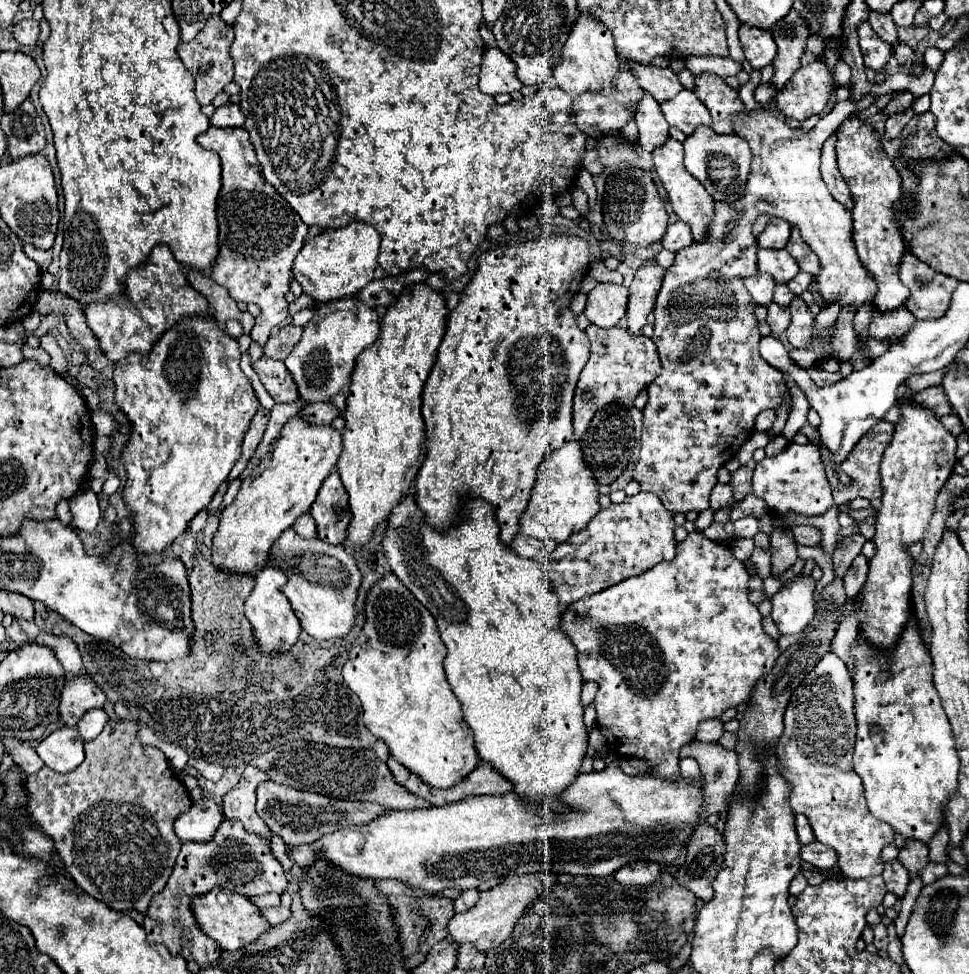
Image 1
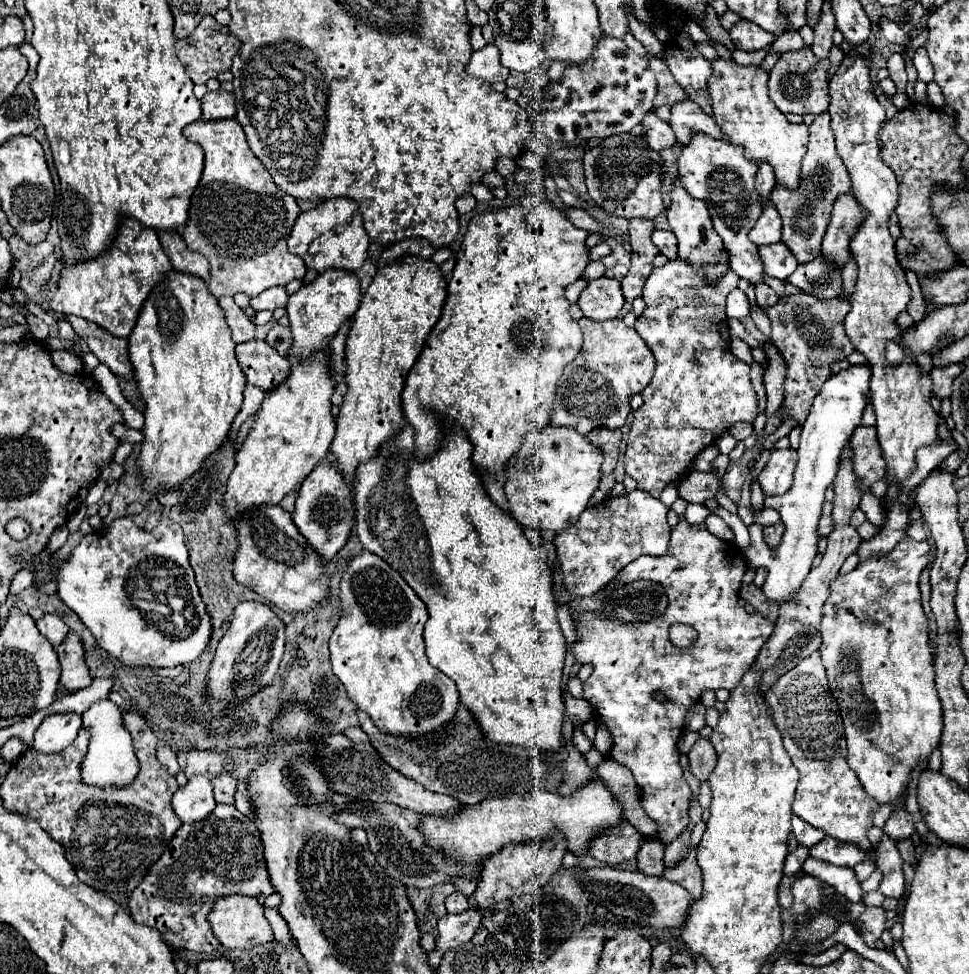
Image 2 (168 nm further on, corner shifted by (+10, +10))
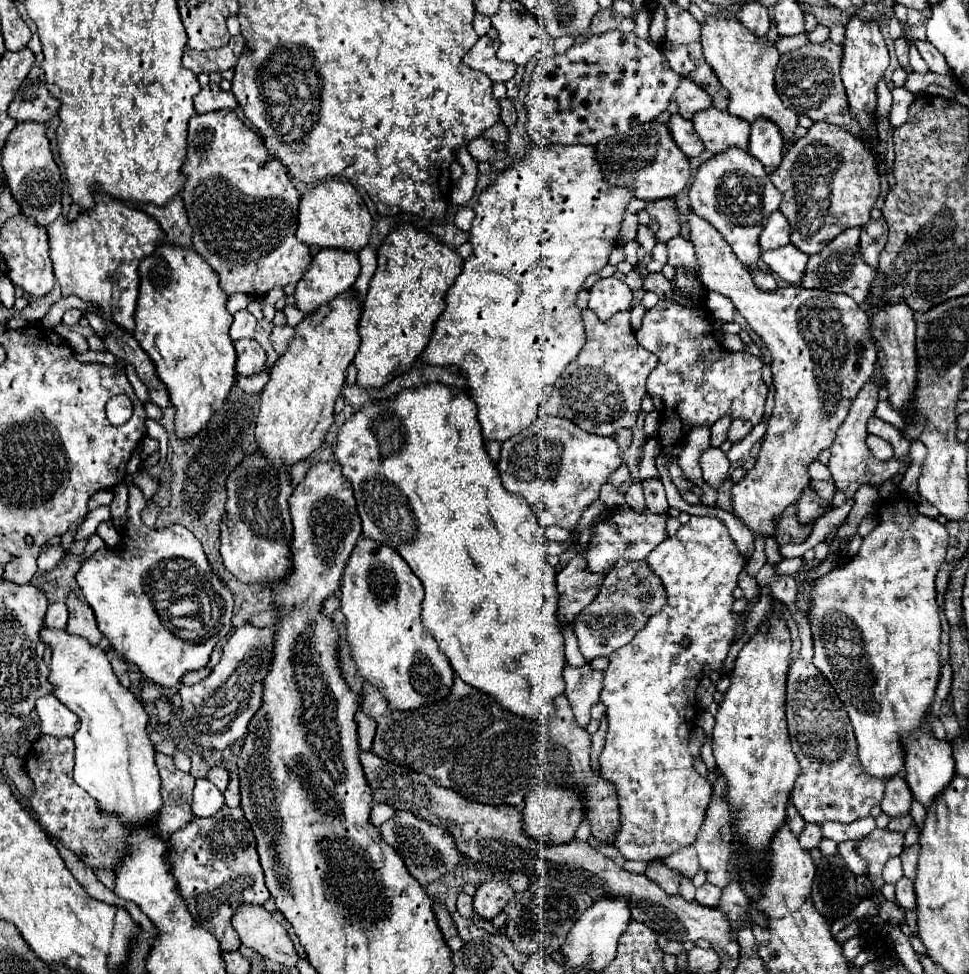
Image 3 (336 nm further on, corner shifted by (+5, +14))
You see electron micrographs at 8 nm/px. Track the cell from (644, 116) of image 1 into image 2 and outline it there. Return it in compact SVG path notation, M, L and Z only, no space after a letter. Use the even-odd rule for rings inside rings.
M648 111L644 117L642 117L642 123L644 127L644 133L642 133L642 139L650 145L650 149L654 151L662 151L666 147L672 147L676 143L676 137L670 129L668 123L662 123L660 117L654 113L654 111Z

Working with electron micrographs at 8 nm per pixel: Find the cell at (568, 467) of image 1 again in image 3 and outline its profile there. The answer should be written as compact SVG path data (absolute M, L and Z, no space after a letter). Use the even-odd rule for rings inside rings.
M539 413L535 421L501 445L497 469L503 487L527 499L539 525L559 525L573 531L583 511L599 497L599 489L621 465L619 447L613 437L589 435L569 419ZM515 477L547 477L543 481L519 481Z

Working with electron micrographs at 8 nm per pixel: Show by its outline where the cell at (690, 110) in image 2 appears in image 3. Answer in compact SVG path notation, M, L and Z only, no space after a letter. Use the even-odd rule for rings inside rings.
M705 109L693 117L693 125L705 145L713 155L723 153L729 147L739 147L749 151L749 121L731 115L729 111Z

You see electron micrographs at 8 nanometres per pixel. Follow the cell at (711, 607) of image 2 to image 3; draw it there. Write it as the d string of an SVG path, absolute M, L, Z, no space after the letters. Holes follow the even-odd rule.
M691 517L689 523L673 537L667 537L661 545L657 545L657 549L649 553L647 561L667 587L667 605L655 613L641 631L637 631L625 649L617 649L617 653L609 657L611 663L605 671L605 687L601 691L609 729L599 763L601 775L615 785L619 797L621 819L613 845L629 861L665 859L671 853L693 845L703 823L703 815L711 799L711 783L693 769L693 757L689 755L689 733L695 719L691 717L691 709L695 707L695 687L703 677L703 665L721 673L723 661L733 643L739 619L739 615L733 613L733 589L737 587L737 577L747 563L735 547L725 523L717 517ZM685 637L691 641L689 647L681 645Z

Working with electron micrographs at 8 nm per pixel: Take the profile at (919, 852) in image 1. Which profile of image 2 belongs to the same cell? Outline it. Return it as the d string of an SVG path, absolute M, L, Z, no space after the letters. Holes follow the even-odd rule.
M898 809L890 815L890 819L886 821L886 827L884 827L884 833L894 839L894 841L902 841L902 839L908 839L912 837L914 833L914 821L910 817L910 813L906 809Z

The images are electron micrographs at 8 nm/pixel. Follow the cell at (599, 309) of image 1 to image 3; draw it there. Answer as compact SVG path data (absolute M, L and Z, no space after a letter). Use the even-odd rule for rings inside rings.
M607 277L599 279L591 289L589 289L589 309L601 319L607 321L615 313L623 311L629 307L633 299L631 289L617 277Z

